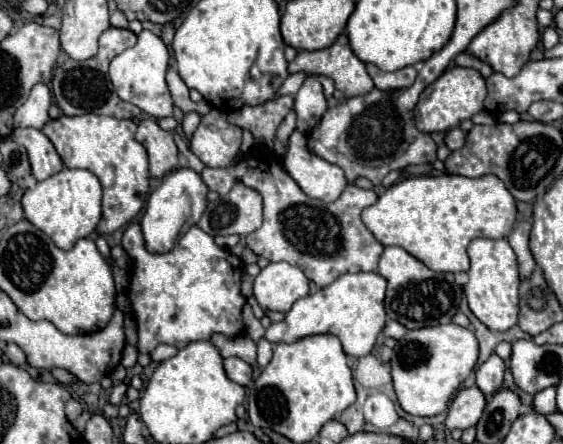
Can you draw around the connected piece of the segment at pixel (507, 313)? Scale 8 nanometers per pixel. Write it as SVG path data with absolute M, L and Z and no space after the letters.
M477 238L469 244L467 256L471 260L469 282L465 284L465 296L471 312L493 332L505 332L517 324L519 312L519 268L513 248L505 238L487 240Z

